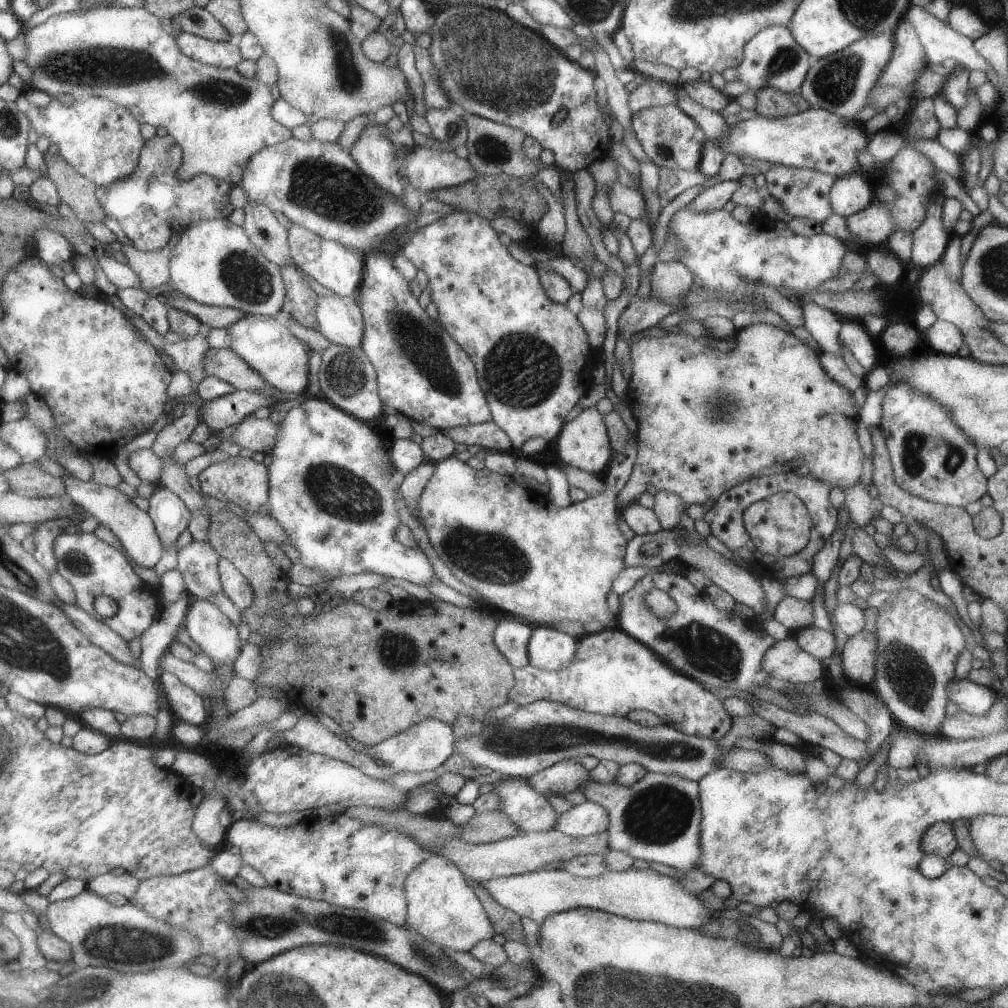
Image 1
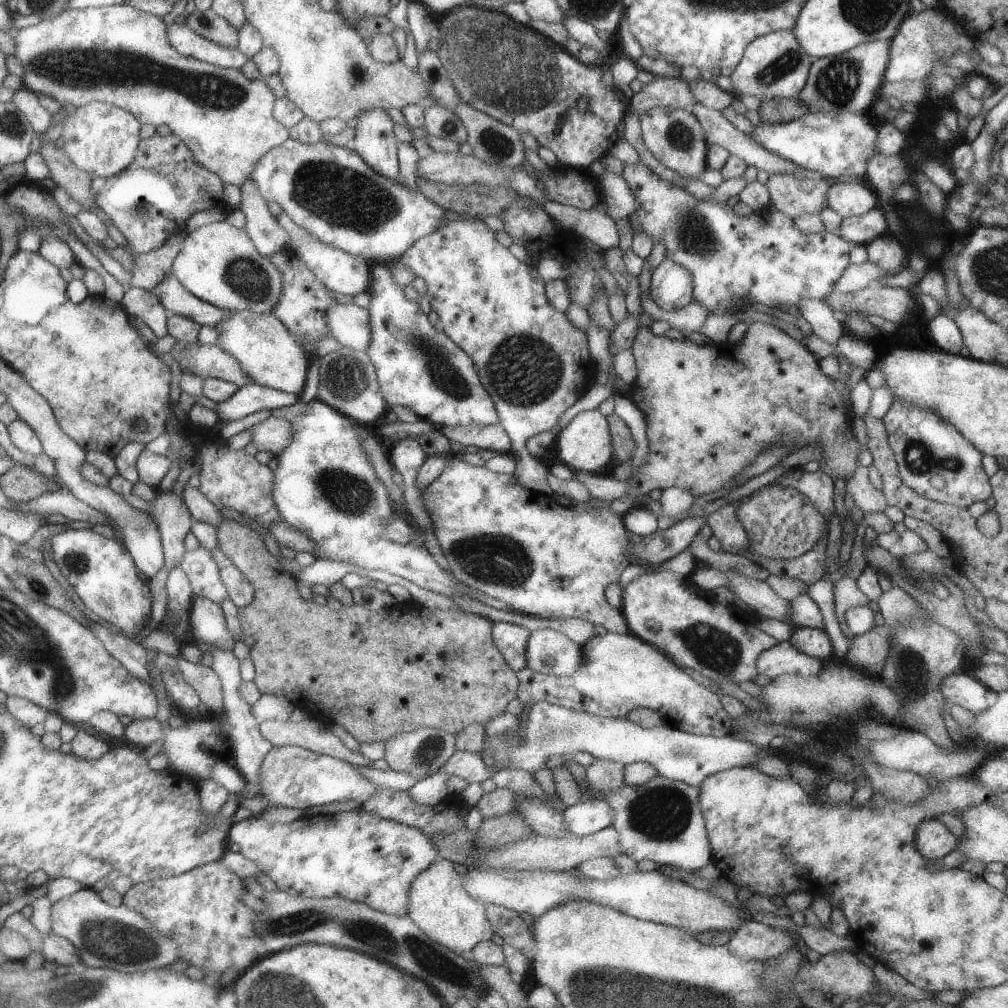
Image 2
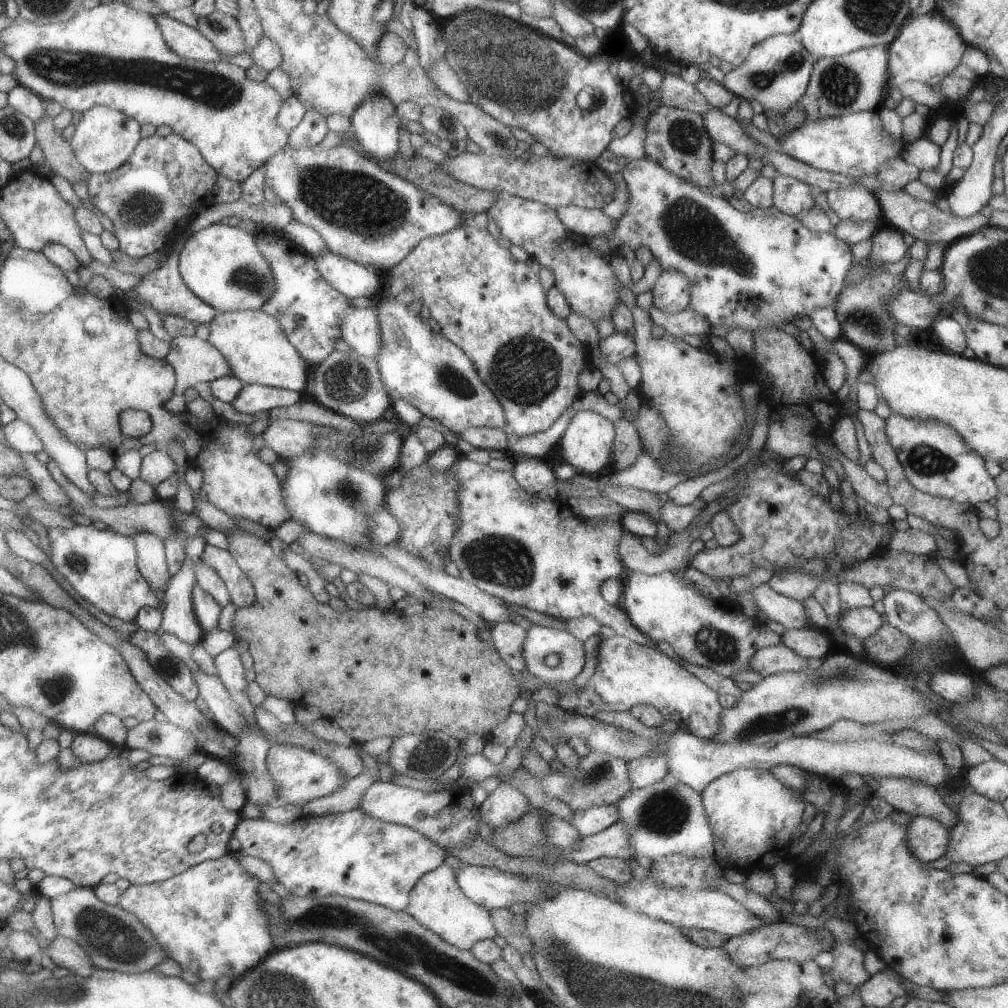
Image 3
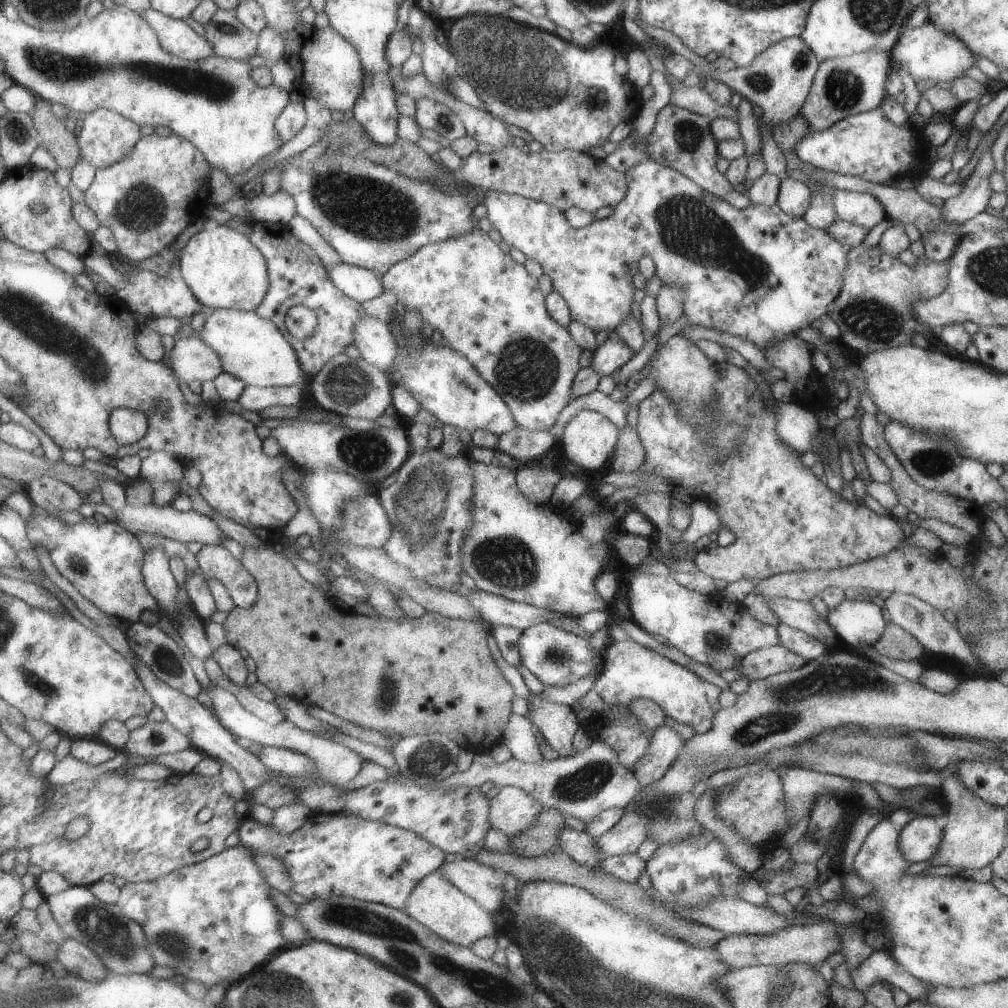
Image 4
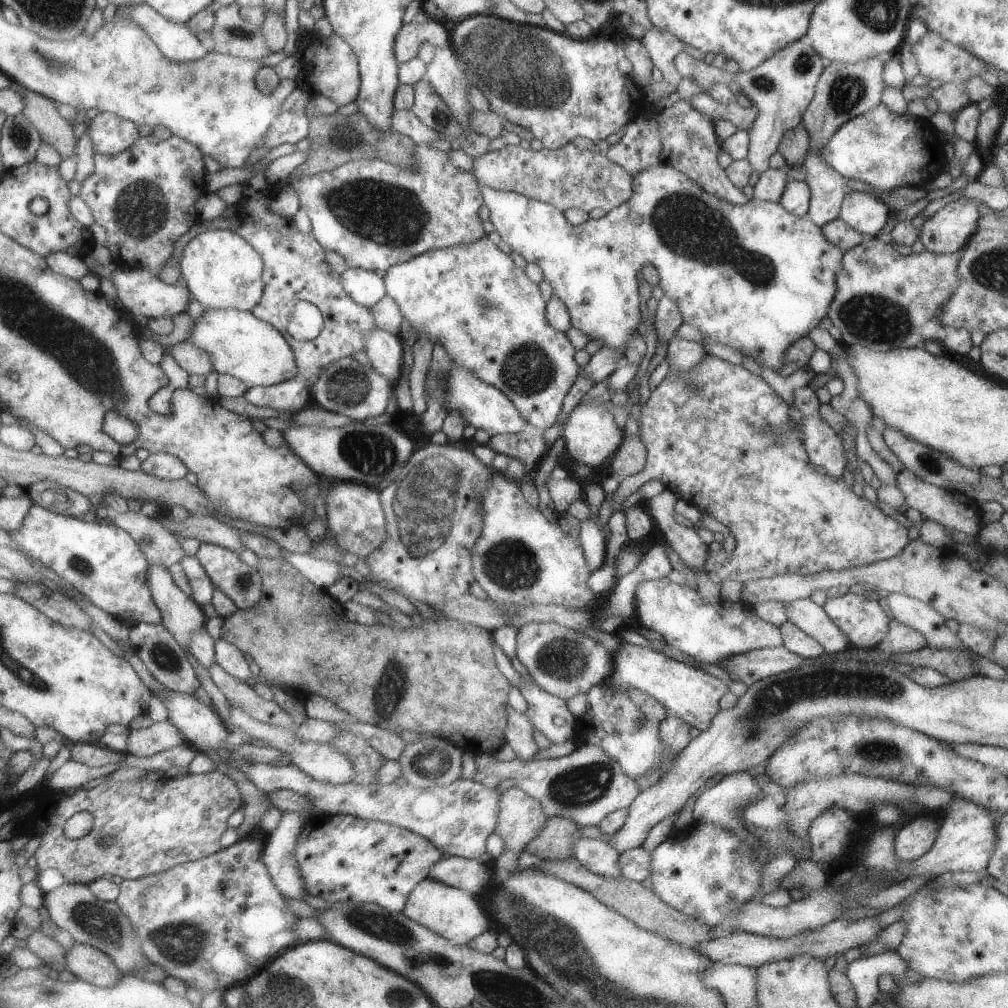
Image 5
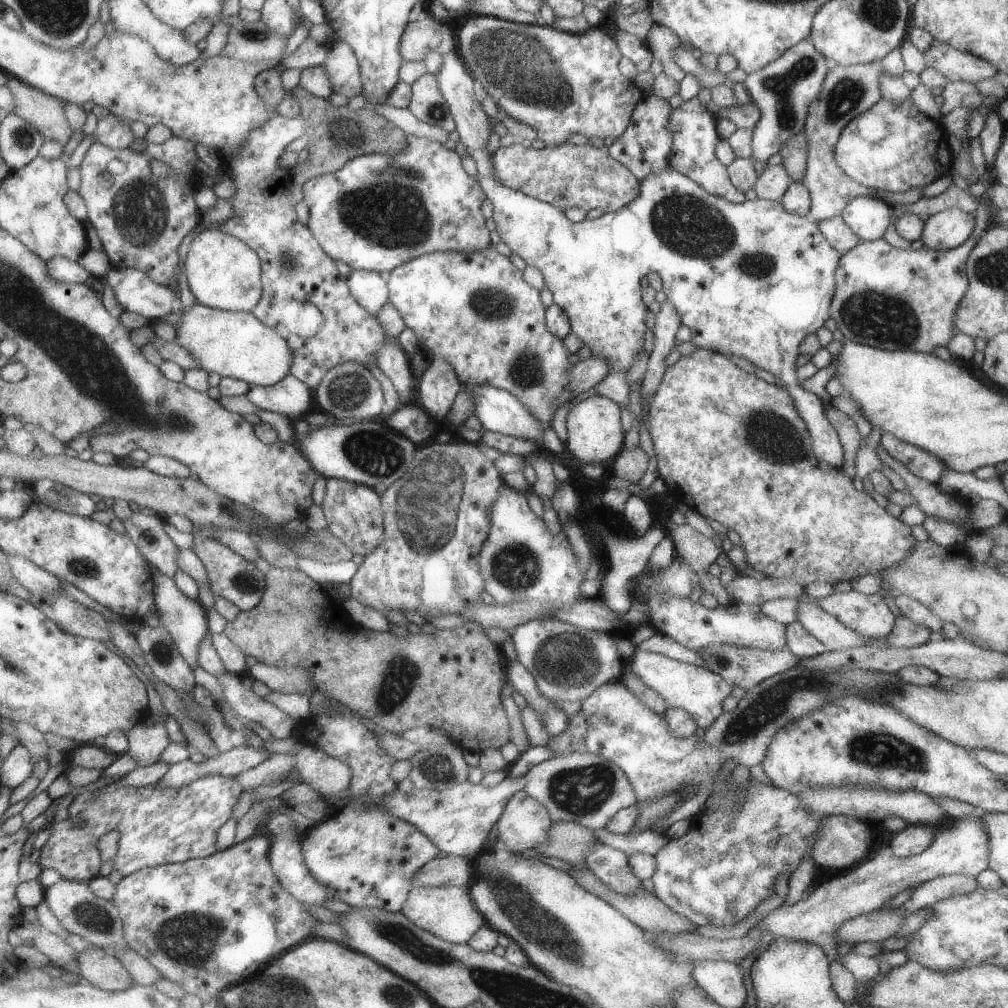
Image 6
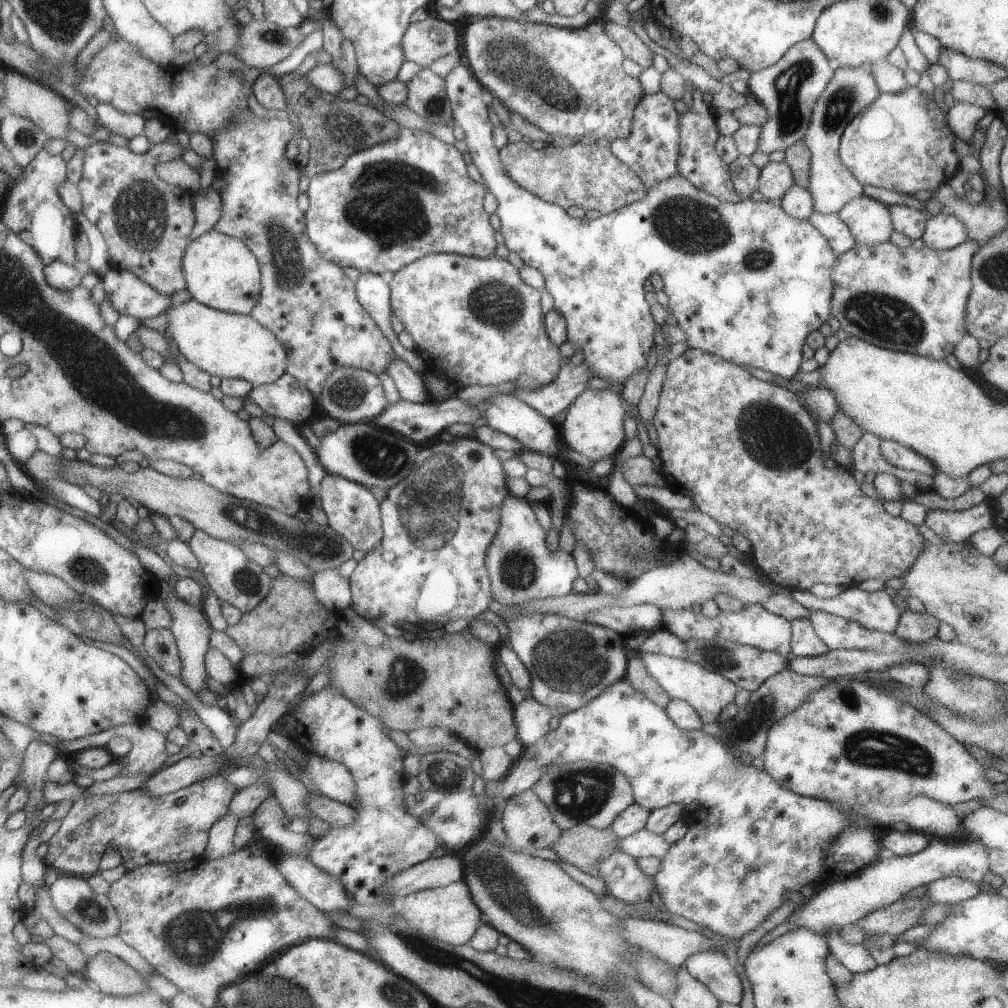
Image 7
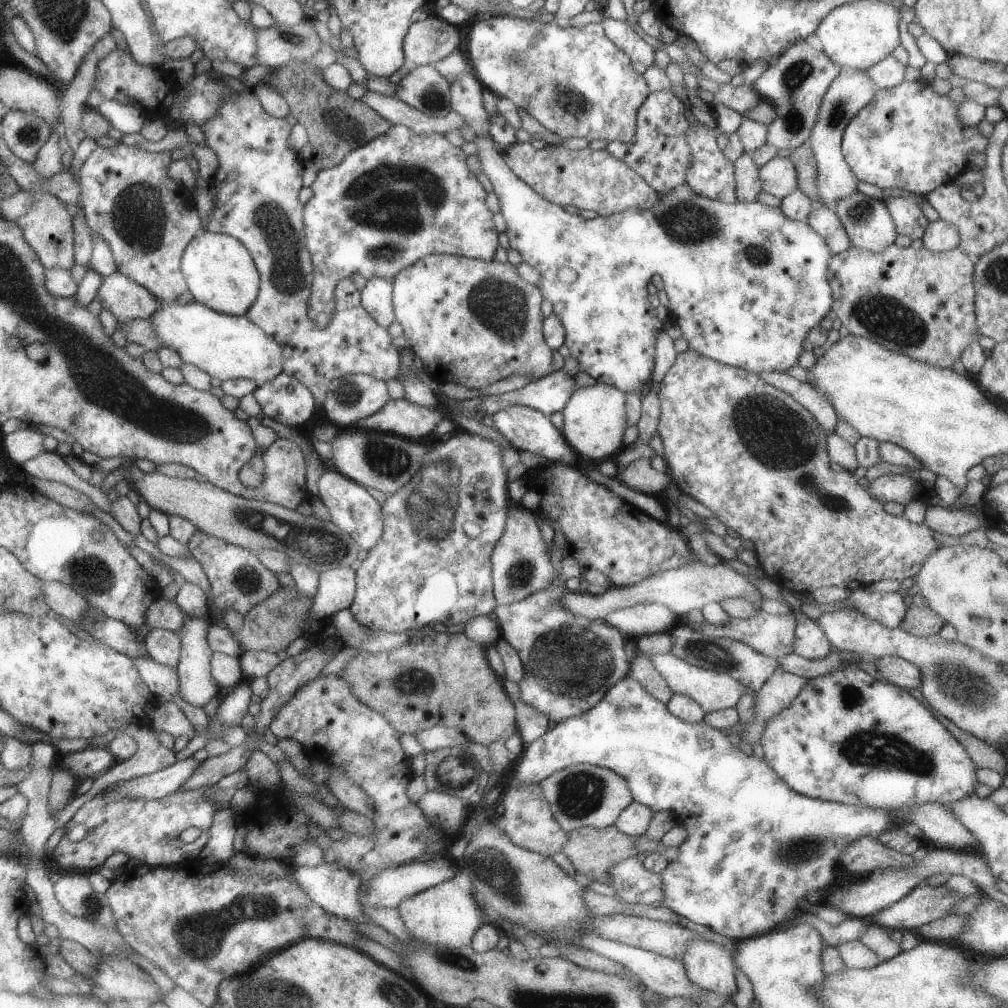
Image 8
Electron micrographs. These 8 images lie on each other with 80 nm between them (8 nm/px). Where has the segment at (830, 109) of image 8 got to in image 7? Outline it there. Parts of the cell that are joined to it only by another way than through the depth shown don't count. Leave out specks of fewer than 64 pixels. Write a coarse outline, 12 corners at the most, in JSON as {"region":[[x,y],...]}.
{"region":[[842,67],[814,105],[805,143],[815,211],[863,194],[839,155],[848,123],[881,90]]}

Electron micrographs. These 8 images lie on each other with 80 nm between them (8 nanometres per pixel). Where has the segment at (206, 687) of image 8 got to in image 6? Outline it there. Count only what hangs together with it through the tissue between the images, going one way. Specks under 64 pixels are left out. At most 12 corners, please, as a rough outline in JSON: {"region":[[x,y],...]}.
{"region":[[152,575],[156,608],[191,669],[210,634],[206,609]]}

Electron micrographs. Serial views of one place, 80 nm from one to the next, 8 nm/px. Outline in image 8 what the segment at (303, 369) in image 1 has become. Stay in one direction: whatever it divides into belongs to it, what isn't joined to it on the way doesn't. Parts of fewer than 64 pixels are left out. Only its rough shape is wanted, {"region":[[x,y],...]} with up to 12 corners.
{"region":[[196,301],[148,320],[160,348],[259,387],[283,348],[246,316]]}

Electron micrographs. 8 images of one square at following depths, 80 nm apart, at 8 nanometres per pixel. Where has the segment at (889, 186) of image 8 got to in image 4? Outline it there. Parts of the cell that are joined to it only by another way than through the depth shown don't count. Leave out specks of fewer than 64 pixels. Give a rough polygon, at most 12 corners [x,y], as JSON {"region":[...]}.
{"region":[[879,107],[809,132],[815,168],[883,185],[925,176],[922,130]]}

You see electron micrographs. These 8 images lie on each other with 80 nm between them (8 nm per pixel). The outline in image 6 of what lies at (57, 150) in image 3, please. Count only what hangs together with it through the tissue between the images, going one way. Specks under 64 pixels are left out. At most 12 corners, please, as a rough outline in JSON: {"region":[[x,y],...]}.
{"region":[[12,75],[16,116],[65,146],[65,102]]}

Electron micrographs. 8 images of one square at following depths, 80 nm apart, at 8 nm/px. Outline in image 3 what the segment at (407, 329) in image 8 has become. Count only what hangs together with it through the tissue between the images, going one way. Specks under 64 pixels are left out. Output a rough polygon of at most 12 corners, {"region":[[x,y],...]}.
{"region":[[473,223],[390,277],[474,362],[505,432],[546,431],[590,349]]}

